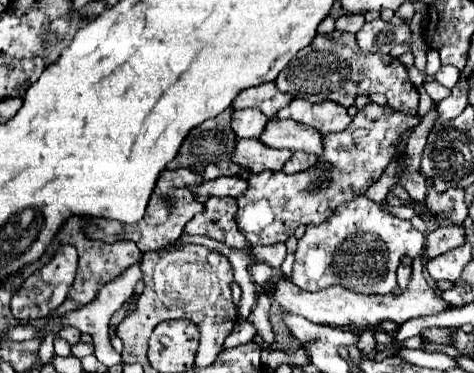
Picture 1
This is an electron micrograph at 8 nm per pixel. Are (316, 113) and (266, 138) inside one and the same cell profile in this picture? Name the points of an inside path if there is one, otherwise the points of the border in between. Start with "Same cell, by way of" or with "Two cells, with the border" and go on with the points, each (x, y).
Two cells, with the border (276, 117), (280, 119), (291, 119), (295, 122), (298, 122), (299, 124), (310, 126), (311, 128), (318, 130), (318, 133), (321, 133), (322, 135)

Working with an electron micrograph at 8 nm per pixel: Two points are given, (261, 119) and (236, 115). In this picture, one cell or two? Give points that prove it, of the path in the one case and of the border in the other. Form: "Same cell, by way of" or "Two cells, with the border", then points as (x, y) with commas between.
Same cell, by way of (249, 116)

